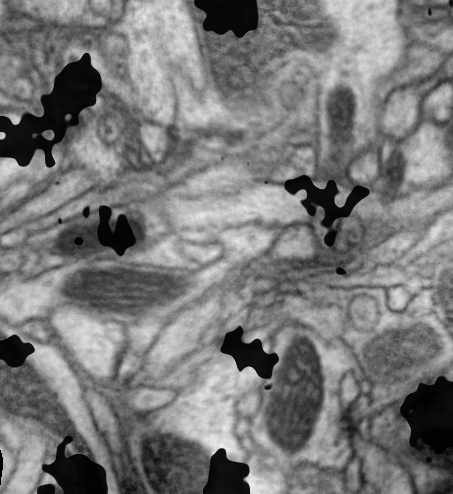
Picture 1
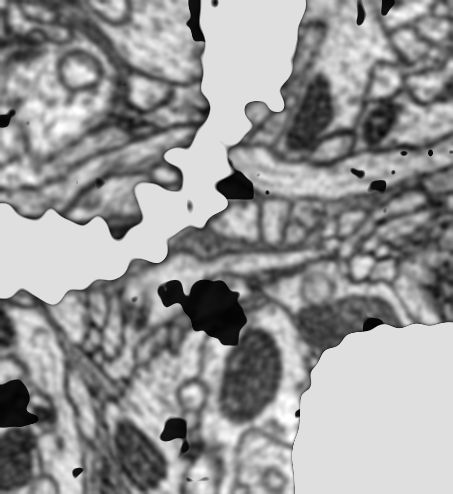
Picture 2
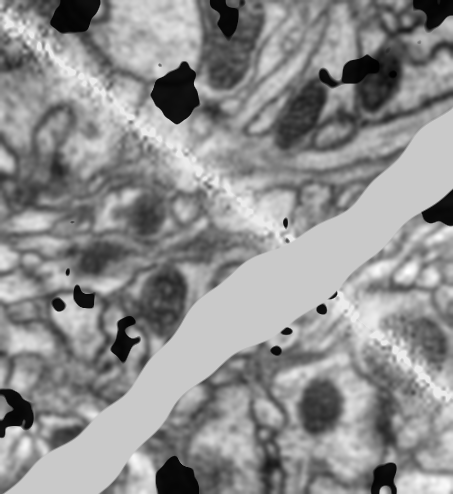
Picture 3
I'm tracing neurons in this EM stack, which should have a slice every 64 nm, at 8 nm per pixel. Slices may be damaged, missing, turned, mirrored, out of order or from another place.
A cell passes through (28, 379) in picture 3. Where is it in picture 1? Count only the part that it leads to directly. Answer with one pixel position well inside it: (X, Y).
(30, 466)

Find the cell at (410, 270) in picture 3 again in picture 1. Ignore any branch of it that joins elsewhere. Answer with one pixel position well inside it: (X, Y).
(398, 299)

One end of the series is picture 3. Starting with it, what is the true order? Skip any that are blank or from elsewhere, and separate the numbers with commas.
3, 2, 1

